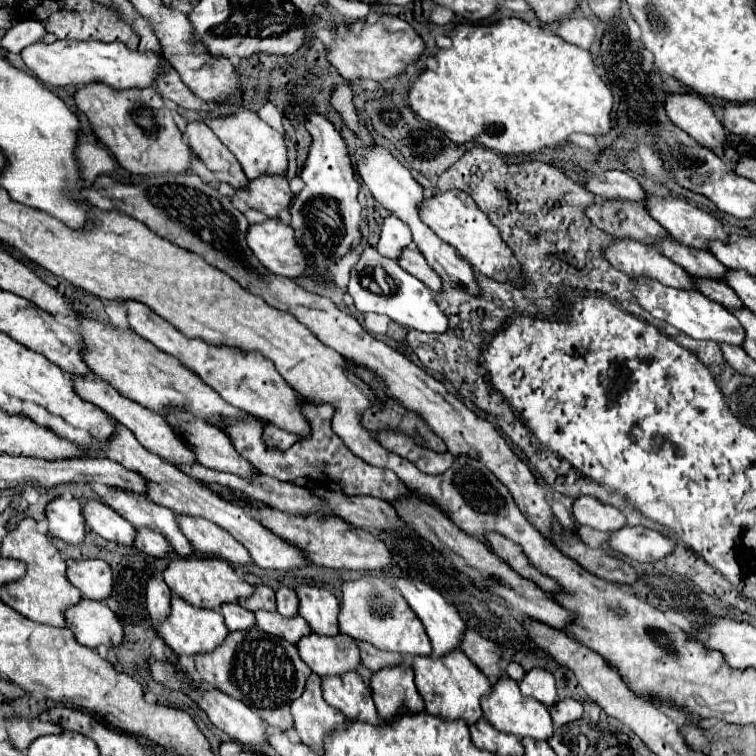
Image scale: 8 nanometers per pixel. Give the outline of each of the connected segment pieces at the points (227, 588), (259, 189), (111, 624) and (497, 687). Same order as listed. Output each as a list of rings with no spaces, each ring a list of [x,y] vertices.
[[[174,558],[164,570],[164,582],[170,590],[182,596],[186,602],[198,608],[220,608],[224,602],[238,602],[238,598],[250,596],[254,590],[234,568],[230,562],[222,558]]]
[[[262,176],[248,182],[246,190],[238,192],[238,198],[244,200],[250,210],[264,212],[268,218],[278,218],[282,210],[290,208],[294,194],[286,176]]]
[[[80,600],[78,604],[70,606],[66,610],[66,628],[74,632],[74,636],[80,644],[90,646],[90,648],[96,648],[98,644],[106,644],[108,648],[112,648],[112,646],[118,646],[124,638],[122,624],[114,616],[114,612],[104,602],[94,602],[94,600]]]
[[[506,674],[494,682],[492,694],[482,698],[482,712],[484,712],[484,718],[490,724],[494,724],[494,728],[500,728],[500,732],[508,732],[518,738],[530,736],[534,740],[548,740],[554,734],[554,726],[552,726],[548,708],[534,698],[522,696],[518,692],[518,684],[512,678],[508,678]]]

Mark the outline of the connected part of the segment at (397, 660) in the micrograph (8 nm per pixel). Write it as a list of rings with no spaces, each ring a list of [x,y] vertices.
[[[356,640],[356,644],[358,644],[358,648],[360,648],[360,660],[362,660],[362,664],[364,664],[366,668],[370,668],[372,672],[378,672],[380,668],[390,666],[390,664],[402,664],[402,656],[400,656],[400,654],[378,650],[378,648],[374,648],[372,644],[362,642],[362,640]]]

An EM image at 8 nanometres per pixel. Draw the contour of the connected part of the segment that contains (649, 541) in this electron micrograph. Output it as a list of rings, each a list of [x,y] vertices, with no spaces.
[[[624,526],[612,534],[610,548],[638,562],[656,562],[670,556],[676,544],[658,530],[644,526]]]

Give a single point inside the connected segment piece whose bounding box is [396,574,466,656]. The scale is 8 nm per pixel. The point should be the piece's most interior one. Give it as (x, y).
(443, 624)

